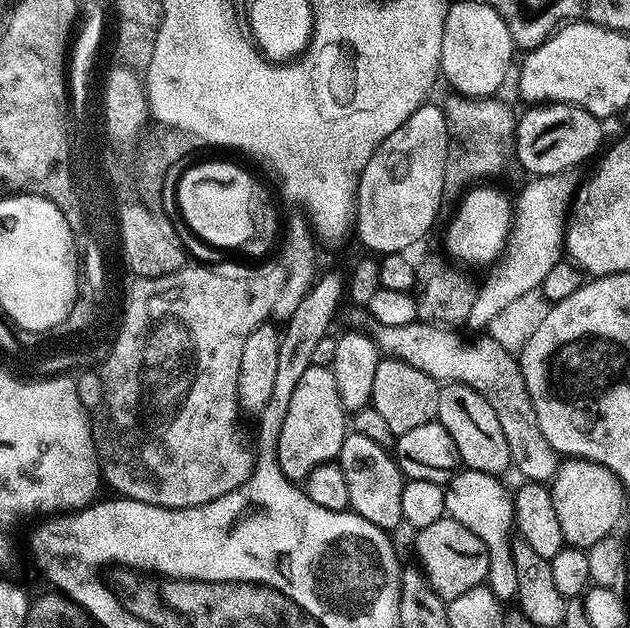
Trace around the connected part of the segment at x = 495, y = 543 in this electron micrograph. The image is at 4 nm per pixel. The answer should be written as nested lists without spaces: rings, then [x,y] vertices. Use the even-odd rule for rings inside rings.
[[[470,469],[454,474],[445,486],[445,512],[448,517],[463,524],[463,528],[471,528],[471,532],[483,540],[489,553],[487,585],[500,602],[509,604],[509,601],[512,603],[517,597],[519,579],[515,573],[513,542],[509,538],[509,530],[511,532],[514,529],[513,500],[510,491],[505,491],[501,481],[500,477],[479,476],[476,470]]]

